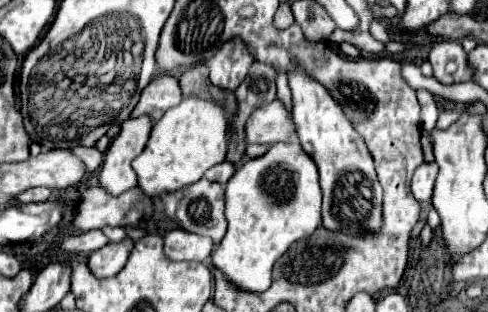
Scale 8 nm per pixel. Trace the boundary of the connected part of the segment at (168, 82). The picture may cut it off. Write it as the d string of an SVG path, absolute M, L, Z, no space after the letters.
M162 73L156 75L142 91L138 105L132 111L132 117L142 117L148 115L152 121L158 121L164 111L172 109L182 101L182 91L178 85L178 79L174 75Z

